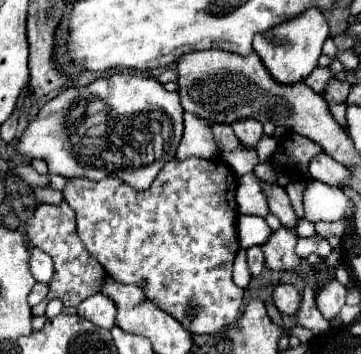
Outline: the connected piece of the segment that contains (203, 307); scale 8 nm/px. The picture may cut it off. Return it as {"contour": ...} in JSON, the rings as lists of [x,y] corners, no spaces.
{"contour":[[[171,158],[161,168],[149,190],[139,192],[117,178],[99,182],[89,178],[69,178],[63,194],[65,202],[77,214],[77,232],[85,248],[99,260],[111,278],[143,288],[147,298],[157,308],[171,314],[191,334],[215,334],[235,322],[243,302],[243,288],[231,280],[233,260],[239,250],[235,226],[239,210],[235,202],[235,190],[237,176],[221,158]]]}

